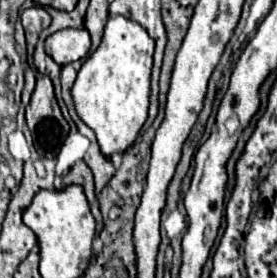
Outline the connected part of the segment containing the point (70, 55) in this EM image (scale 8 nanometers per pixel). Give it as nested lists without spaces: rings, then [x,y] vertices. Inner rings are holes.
[[[65,28],[51,34],[45,40],[45,52],[59,64],[65,66],[69,62],[81,60],[87,56],[91,46],[89,32],[85,28]]]

